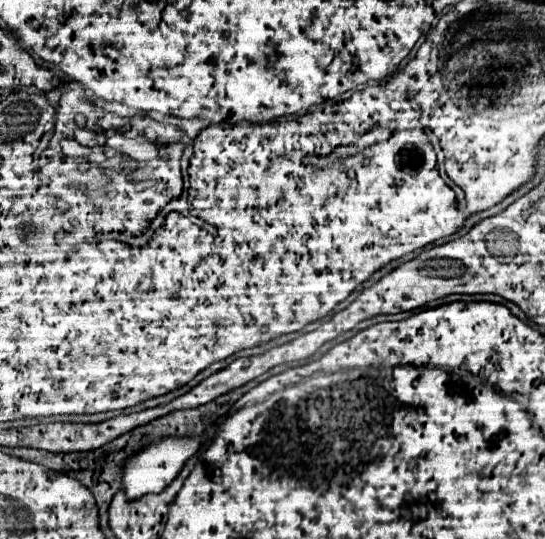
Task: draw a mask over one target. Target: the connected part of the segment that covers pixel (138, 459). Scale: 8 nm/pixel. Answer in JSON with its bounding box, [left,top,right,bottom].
[123,440,199,500]

